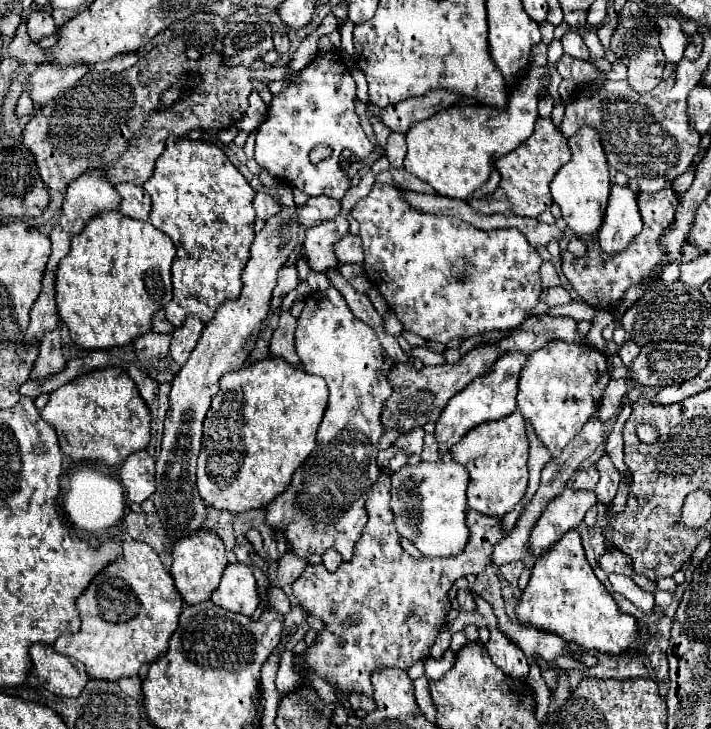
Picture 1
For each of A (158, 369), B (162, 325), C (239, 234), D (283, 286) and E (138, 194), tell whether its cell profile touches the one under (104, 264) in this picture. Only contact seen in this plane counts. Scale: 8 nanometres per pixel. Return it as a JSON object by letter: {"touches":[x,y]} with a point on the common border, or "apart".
{"A":{"touches":[140,336]},"B":{"touches":[153,317]},"C":{"touches":[172,260]},"D":"apart","E":{"touches":[131,217]}}

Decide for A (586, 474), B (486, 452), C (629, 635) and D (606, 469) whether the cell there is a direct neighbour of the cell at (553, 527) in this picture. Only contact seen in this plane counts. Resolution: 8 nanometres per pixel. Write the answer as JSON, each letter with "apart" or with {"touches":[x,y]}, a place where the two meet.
{"A":{"touches":[581,489]},"B":"apart","C":{"touches":[556,543]},"D":{"touches":[595,496]}}

